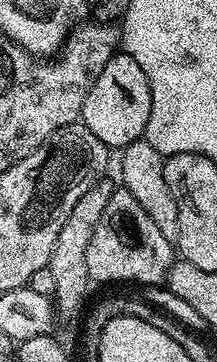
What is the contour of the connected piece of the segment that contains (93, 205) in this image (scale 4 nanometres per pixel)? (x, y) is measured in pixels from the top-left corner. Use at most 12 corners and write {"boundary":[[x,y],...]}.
{"boundary":[[94,184],[60,229],[48,267],[59,321],[78,320],[92,287],[88,242],[115,185]]}

